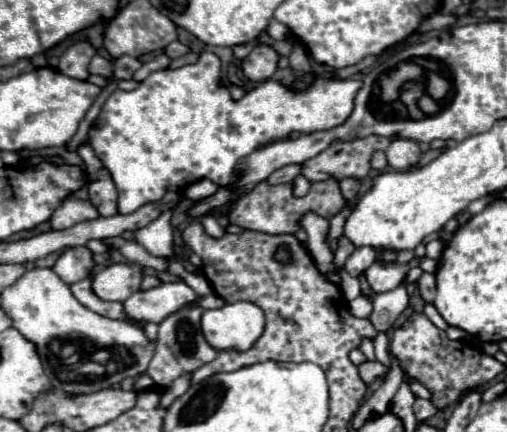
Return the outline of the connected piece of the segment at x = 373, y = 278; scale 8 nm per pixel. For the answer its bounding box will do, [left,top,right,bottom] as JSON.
[364,258,422,294]

